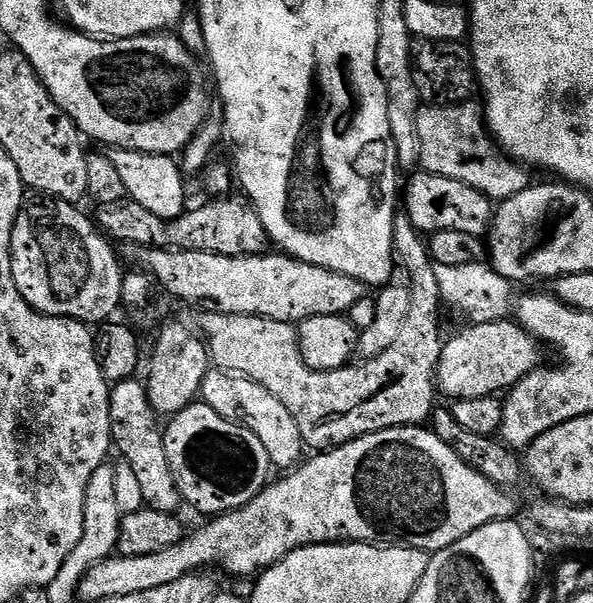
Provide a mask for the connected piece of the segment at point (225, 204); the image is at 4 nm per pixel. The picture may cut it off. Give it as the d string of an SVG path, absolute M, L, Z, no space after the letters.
M213 198L208 201L212 203L204 203L193 211L192 208L185 210L184 214L176 219L154 217L150 209L142 209L142 205L131 201L115 203L109 207L99 208L98 227L109 240L117 244L120 242L120 245L167 247L182 251L218 253L226 257L265 254L269 250L270 240L258 213L247 198L232 198Z

